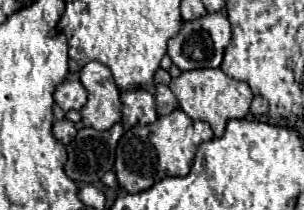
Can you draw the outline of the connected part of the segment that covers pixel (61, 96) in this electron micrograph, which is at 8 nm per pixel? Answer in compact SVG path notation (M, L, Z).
M68 78L56 88L54 100L64 112L80 110L86 104L86 90L78 78Z

